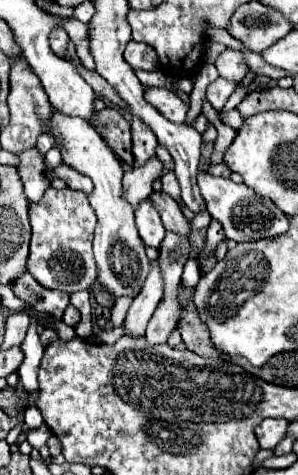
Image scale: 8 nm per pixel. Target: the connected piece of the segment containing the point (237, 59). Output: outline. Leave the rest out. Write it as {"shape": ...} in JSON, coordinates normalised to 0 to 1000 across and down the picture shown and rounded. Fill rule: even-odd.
{"shape":[[[792,105],[745,109],[725,122],[718,139],[732,147],[732,160],[752,164],[752,168],[772,168],[772,173],[805,173],[826,160],[826,152],[832,152],[832,139],[826,139],[812,114],[792,109]]]}

